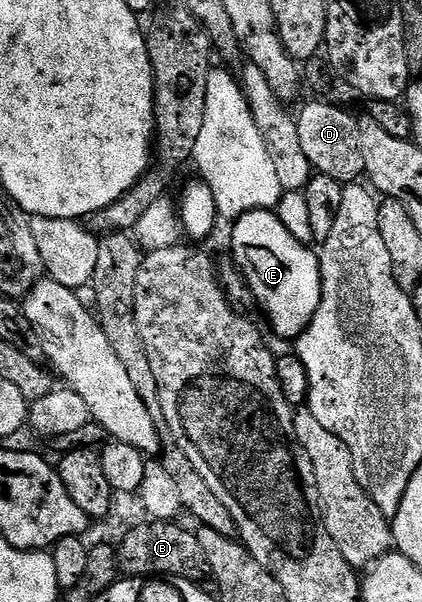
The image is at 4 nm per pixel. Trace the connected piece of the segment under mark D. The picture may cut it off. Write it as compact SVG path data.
M312 101L295 116L298 129L298 141L302 141L302 153L310 161L313 172L334 177L342 184L355 183L364 175L362 161L362 141L360 140L360 124L357 116L335 107L328 101Z

